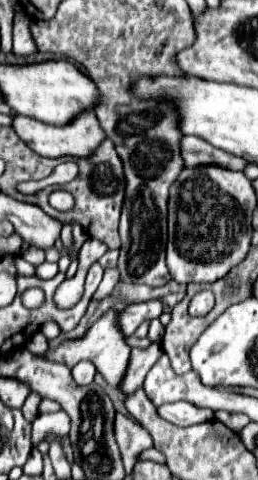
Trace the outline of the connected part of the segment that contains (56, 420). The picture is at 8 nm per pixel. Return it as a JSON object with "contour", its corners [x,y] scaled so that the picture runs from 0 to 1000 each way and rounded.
{"contour":[[[229,854],[213,863],[151,863],[128,879],[128,929],[136,929],[136,896],[143,904],[174,908],[260,908],[267,904],[267,867]]]}

